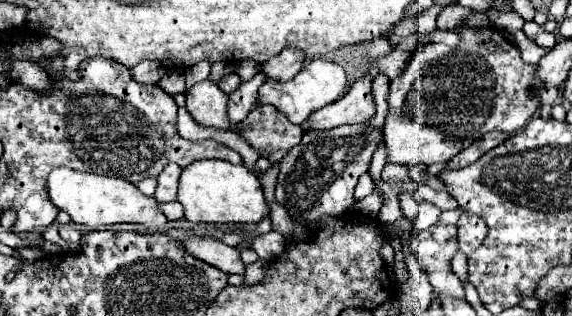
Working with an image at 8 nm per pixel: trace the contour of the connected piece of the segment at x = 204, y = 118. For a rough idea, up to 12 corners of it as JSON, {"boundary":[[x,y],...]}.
{"boundary":[[200,81],[186,91],[186,109],[200,127],[230,131],[228,95]]}

